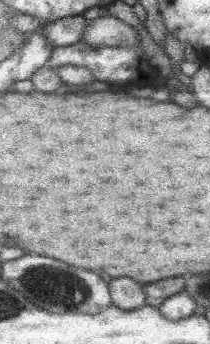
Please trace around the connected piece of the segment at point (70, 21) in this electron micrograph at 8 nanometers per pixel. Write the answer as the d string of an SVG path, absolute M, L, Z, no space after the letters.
M68 16L63 20L57 20L55 24L49 24L49 28L45 28L45 37L49 37L49 43L53 47L67 47L75 43L79 43L85 36L87 30L87 22L85 16Z

